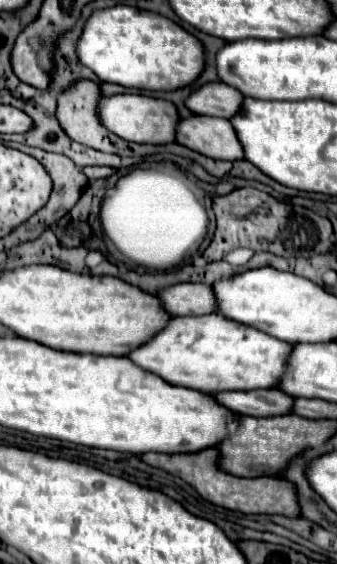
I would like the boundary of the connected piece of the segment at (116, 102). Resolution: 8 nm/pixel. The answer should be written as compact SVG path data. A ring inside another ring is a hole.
M114 94L102 96L96 106L96 116L100 124L128 142L140 144L168 144L174 142L174 130L178 124L178 112L172 102L142 96L142 94Z

